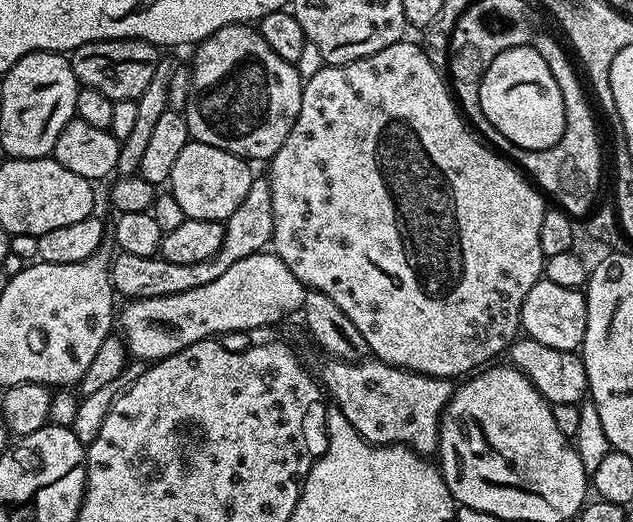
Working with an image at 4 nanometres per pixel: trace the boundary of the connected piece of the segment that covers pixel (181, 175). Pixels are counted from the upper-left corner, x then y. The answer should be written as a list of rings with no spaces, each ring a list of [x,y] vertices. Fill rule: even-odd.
[[[190,141],[183,145],[169,174],[167,187],[175,201],[179,201],[187,219],[225,221],[235,213],[235,209],[239,209],[243,197],[247,197],[247,189],[251,189],[255,172],[249,167],[252,166],[240,155],[215,149],[215,145]]]

